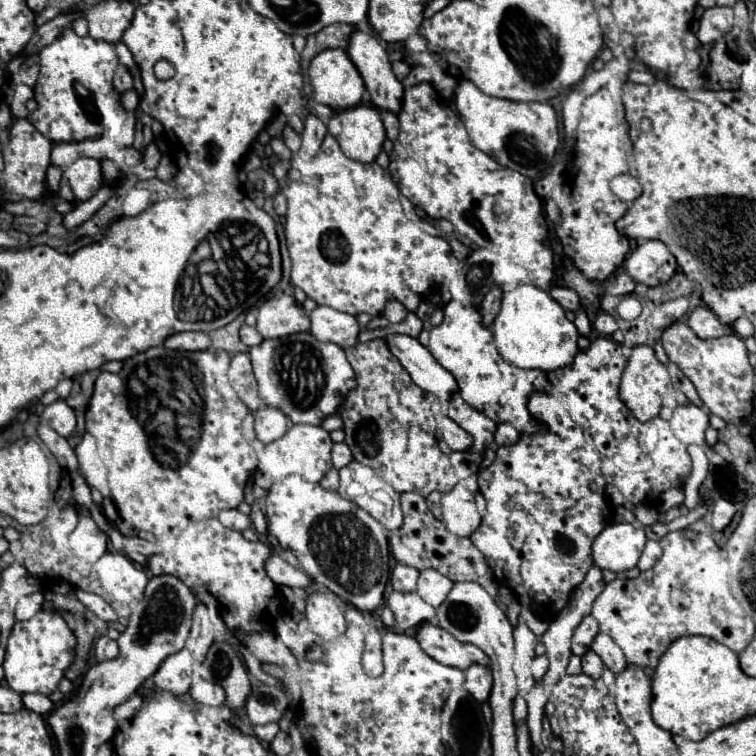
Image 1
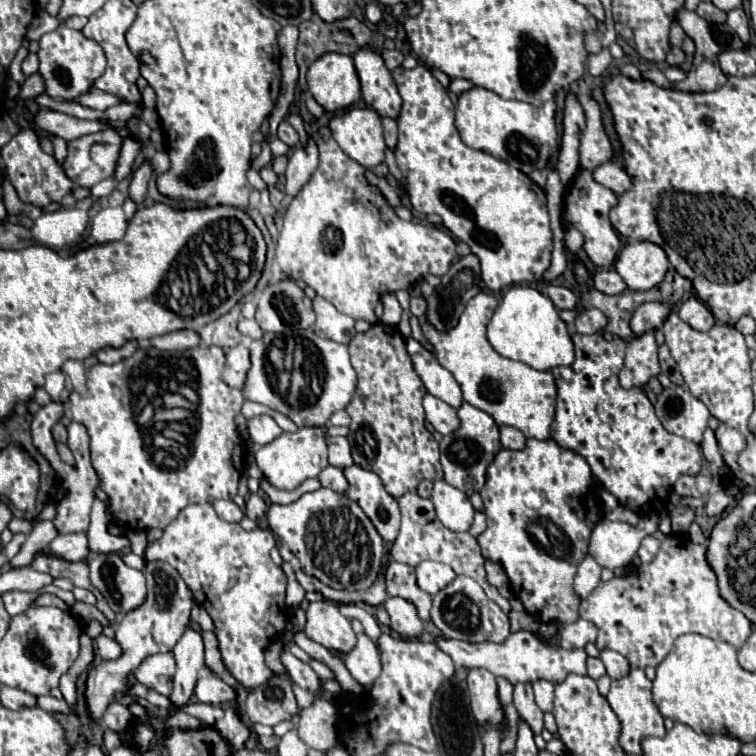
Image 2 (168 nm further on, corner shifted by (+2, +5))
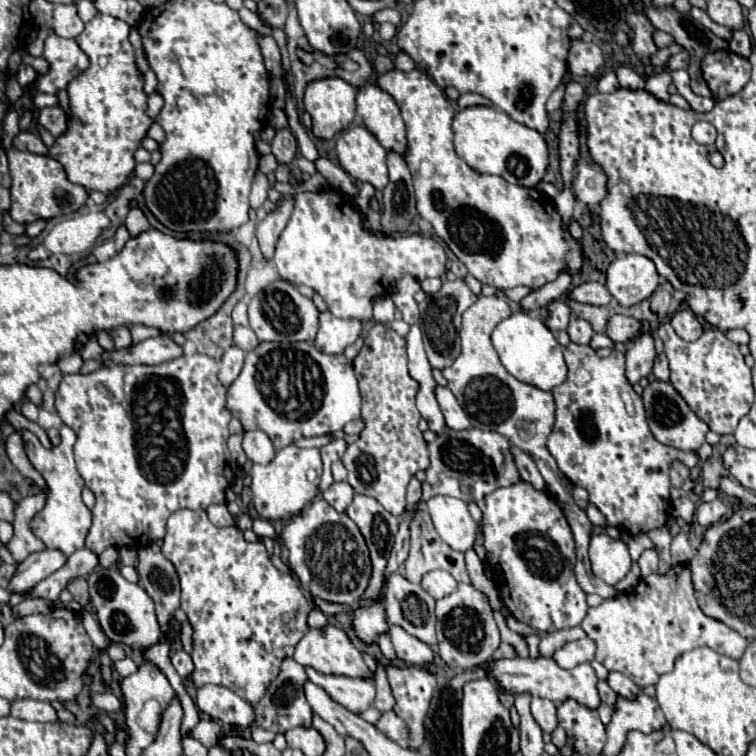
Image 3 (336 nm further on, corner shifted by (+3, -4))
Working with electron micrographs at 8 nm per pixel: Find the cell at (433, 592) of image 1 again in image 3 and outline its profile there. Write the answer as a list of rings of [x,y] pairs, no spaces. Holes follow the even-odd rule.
[[[431,571],[431,573],[427,573],[423,577],[421,585],[433,599],[443,599],[443,597],[451,595],[457,589],[457,581],[447,571]]]

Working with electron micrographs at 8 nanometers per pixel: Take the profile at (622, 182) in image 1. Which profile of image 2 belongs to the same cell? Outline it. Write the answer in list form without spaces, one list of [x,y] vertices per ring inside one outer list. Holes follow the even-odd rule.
[[[608,162],[608,164],[602,164],[594,170],[594,180],[604,184],[606,188],[614,190],[616,194],[624,194],[628,188],[632,188],[632,180],[630,176],[626,174],[624,168]]]

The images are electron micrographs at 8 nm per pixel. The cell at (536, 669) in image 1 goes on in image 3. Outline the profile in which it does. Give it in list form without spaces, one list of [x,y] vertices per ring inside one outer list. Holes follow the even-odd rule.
[[[533,697],[531,701],[531,715],[537,721],[537,725],[543,729],[543,733],[553,733],[557,727],[557,713],[555,703],[549,699]]]

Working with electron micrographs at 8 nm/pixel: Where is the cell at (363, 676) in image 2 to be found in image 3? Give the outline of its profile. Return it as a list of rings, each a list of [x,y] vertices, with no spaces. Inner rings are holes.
[[[307,667],[307,675],[311,683],[325,689],[335,703],[343,705],[345,709],[351,709],[351,713],[361,713],[373,705],[375,681],[351,679],[341,675],[323,675],[311,667]]]

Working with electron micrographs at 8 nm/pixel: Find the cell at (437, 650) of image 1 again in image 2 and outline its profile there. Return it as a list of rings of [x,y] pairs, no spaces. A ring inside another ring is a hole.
[[[520,630],[508,636],[504,644],[468,644],[464,640],[448,640],[446,636],[436,638],[436,646],[444,650],[458,668],[486,668],[494,676],[504,676],[508,682],[534,682],[534,680],[550,680],[550,682],[562,682],[568,674],[586,674],[586,652],[582,648],[578,650],[564,650],[564,648],[550,648],[544,642],[538,640],[528,630]]]

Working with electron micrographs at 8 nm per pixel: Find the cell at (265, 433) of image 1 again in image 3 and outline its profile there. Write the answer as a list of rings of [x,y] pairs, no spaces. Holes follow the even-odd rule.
[[[263,431],[243,433],[243,451],[247,459],[251,459],[253,463],[261,463],[261,465],[267,465],[275,455],[275,447]]]

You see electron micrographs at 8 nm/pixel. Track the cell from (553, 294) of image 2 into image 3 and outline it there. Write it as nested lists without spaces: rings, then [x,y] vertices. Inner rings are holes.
[[[557,299],[557,301],[553,301],[553,303],[547,305],[547,313],[543,317],[543,323],[551,331],[561,331],[561,329],[567,329],[569,317],[571,317],[571,309],[569,309],[567,301]]]

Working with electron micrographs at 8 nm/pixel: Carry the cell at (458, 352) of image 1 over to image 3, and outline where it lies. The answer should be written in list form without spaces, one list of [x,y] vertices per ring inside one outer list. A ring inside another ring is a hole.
[[[477,295],[477,301],[463,313],[463,327],[461,327],[461,355],[455,359],[455,363],[447,369],[443,369],[445,379],[449,381],[451,393],[457,397],[459,405],[467,411],[473,427],[489,427],[491,431],[501,433],[507,437],[517,449],[525,451],[537,465],[539,473],[543,475],[549,493],[555,497],[555,501],[561,505],[563,515],[567,517],[567,523],[571,527],[573,539],[575,539],[575,553],[577,553],[577,565],[575,575],[585,593],[597,593],[603,599],[617,597],[619,591],[601,579],[597,579],[591,571],[591,563],[587,557],[587,545],[591,539],[591,521],[587,519],[585,511],[579,509],[571,497],[571,481],[559,471],[555,459],[547,451],[547,435],[553,429],[555,423],[555,401],[549,391],[541,391],[537,387],[531,387],[527,383],[517,381],[513,375],[505,371],[501,365],[497,351],[491,343],[491,333],[495,325],[511,315],[511,307],[503,297],[491,295]]]

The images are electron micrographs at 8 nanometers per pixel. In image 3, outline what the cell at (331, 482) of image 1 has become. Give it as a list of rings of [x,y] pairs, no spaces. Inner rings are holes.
[[[333,483],[329,489],[323,491],[323,499],[333,507],[343,513],[347,505],[353,501],[353,489],[349,483]]]

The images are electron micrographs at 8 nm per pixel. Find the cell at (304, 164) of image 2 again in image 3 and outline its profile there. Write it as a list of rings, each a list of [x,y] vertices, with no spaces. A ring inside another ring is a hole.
[[[287,197],[287,199],[279,201],[279,205],[277,205],[277,209],[273,213],[269,213],[263,221],[259,221],[259,225],[257,225],[257,241],[259,241],[261,253],[263,253],[263,257],[267,261],[273,257],[277,239],[279,239],[281,231],[285,229],[291,213],[293,213],[293,197]]]

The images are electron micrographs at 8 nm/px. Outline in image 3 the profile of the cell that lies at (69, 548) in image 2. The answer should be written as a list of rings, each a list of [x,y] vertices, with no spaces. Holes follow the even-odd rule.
[[[45,549],[41,553],[31,553],[21,561],[7,583],[9,593],[31,593],[31,589],[51,573],[55,573],[65,563],[65,555],[55,549]]]

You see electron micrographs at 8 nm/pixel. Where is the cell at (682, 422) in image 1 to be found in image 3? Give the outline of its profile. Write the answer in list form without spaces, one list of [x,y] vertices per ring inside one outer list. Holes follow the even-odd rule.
[[[655,379],[643,389],[641,397],[643,397],[645,411],[647,411],[649,429],[659,443],[665,443],[669,447],[683,449],[683,451],[697,451],[705,443],[705,435],[707,435],[709,427],[689,409],[685,399],[675,391],[675,387],[671,383]]]

